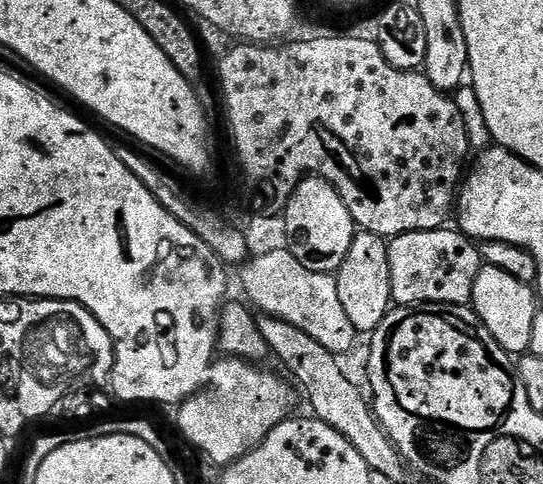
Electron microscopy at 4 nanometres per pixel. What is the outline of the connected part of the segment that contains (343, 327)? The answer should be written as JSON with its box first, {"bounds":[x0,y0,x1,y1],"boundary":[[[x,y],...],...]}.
{"bounds":[240,250,359,354],"boundary":[[[287,250],[249,258],[240,271],[241,284],[245,287],[244,299],[258,313],[298,327],[334,354],[352,350],[359,333],[351,326],[351,318],[347,318],[347,310],[343,310],[343,302],[339,302],[336,275],[308,268]]]}

